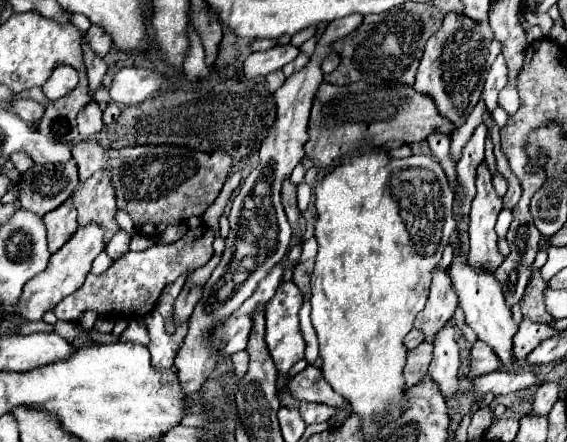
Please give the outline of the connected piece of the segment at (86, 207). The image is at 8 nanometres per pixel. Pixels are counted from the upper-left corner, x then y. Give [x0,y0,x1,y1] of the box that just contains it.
[73,172,119,244]

